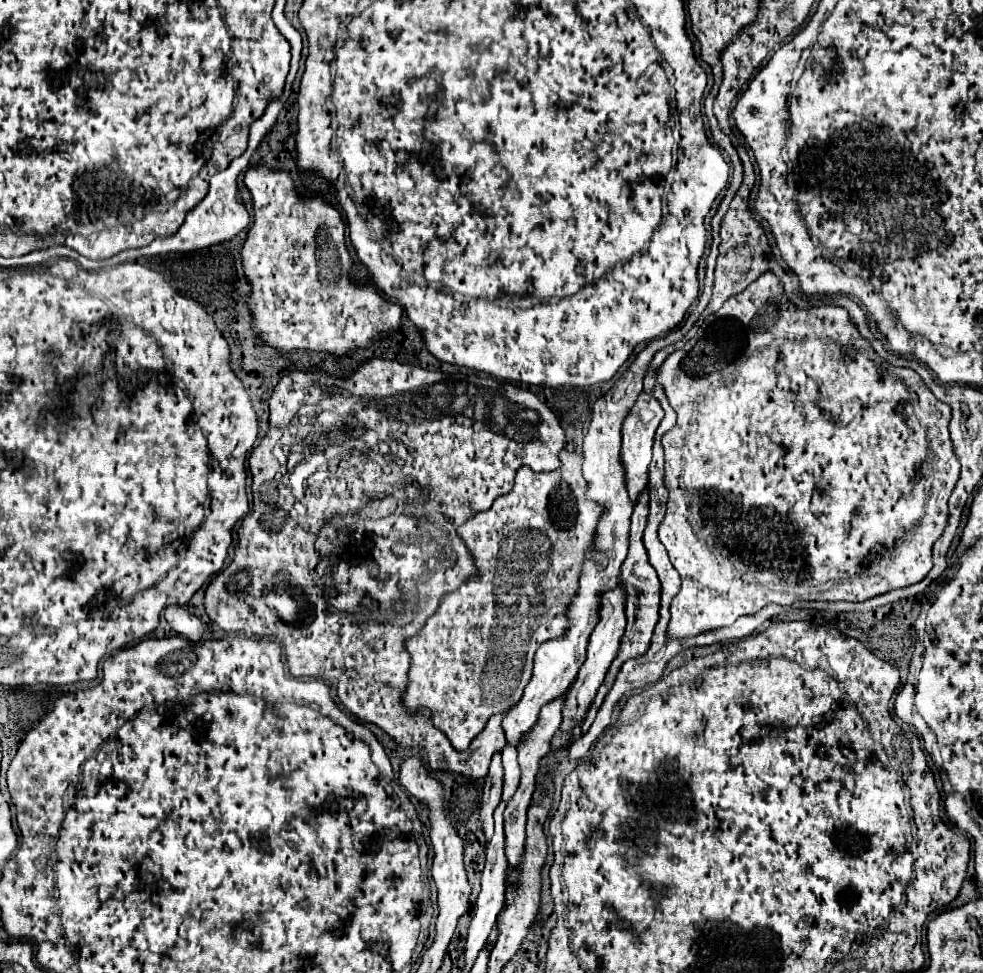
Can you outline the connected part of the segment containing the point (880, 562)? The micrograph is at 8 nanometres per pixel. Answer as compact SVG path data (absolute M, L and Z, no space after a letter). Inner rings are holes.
M766 272L756 282L752 282L744 292L728 298L716 314L710 314L700 324L696 336L690 338L682 350L676 350L662 362L662 366L656 372L656 380L664 386L668 402L678 414L676 426L662 436L664 460L666 460L664 482L668 488L668 500L666 500L664 520L658 526L658 538L666 546L670 562L682 578L682 586L670 604L670 624L666 630L668 638L692 638L710 630L732 626L736 618L746 614L756 614L768 604L790 604L794 602L794 598L820 600L820 596L816 594L820 594L830 584L836 584L834 588L830 588L832 600L866 602L890 590L912 586L932 570L932 546L942 536L948 524L948 498L960 476L960 462L954 454L954 446L948 432L952 410L948 404L934 398L934 394L924 386L922 378L912 368L898 368L882 360L874 352L872 344L866 338L862 338L862 334L856 330L856 324L852 322L848 310L844 310L842 306L820 306L814 310L798 308L786 296L782 282L772 272ZM702 374L708 374L708 382L702 382ZM914 394L918 397L920 408L914 408ZM690 524L696 526L696 530L690 528Z

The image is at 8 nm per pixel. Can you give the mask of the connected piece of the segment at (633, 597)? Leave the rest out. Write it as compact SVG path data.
M648 490L644 494L640 494L640 500L636 502L634 506L634 514L632 514L632 526L630 526L630 548L628 548L628 556L622 564L622 574L620 574L620 586L624 588L624 594L626 594L626 602L624 602L624 608L626 608L626 618L628 618L628 624L626 624L626 632L622 636L622 644L620 644L620 650L612 662L612 666L608 668L606 672L606 678L596 694L596 702L592 702L592 706L588 708L588 718L584 718L584 724L580 726L582 728L582 734L586 734L586 730L592 726L594 718L596 718L596 712L598 708L602 706L604 702L604 696L610 692L614 680L616 680L616 674L618 670L622 668L622 664L626 660L632 660L632 658L638 658L642 656L648 646L650 646L650 638L652 638L652 632L654 632L654 626L658 622L658 608L660 608L660 582L658 582L658 576L656 576L656 570L650 566L648 562L648 554L644 550L644 544L642 544L642 532L644 532L644 526L646 526L646 516L648 516Z

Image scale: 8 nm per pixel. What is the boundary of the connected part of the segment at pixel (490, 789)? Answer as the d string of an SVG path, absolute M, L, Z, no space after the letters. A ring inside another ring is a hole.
M500 754L492 758L488 778L484 782L484 792L482 792L482 808L480 808L480 820L482 820L482 832L486 836L486 842L492 838L494 822L492 822L492 812L496 810L498 802L502 796L502 766L500 766Z

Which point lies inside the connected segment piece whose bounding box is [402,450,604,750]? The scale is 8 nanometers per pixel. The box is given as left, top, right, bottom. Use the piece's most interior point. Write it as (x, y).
(473, 658)

